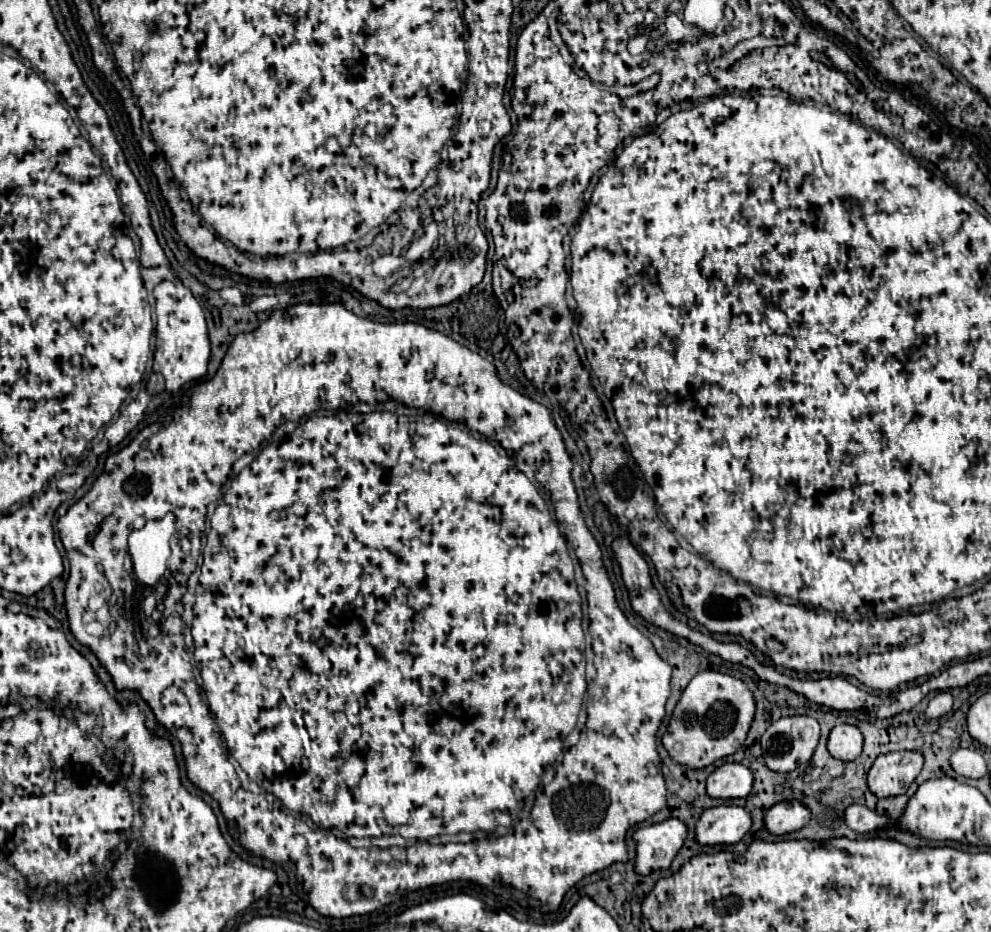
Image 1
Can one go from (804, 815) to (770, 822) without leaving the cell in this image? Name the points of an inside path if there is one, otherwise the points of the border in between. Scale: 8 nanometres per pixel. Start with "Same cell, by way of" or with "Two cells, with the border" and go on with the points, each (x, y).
Same cell, by way of (775, 819)

